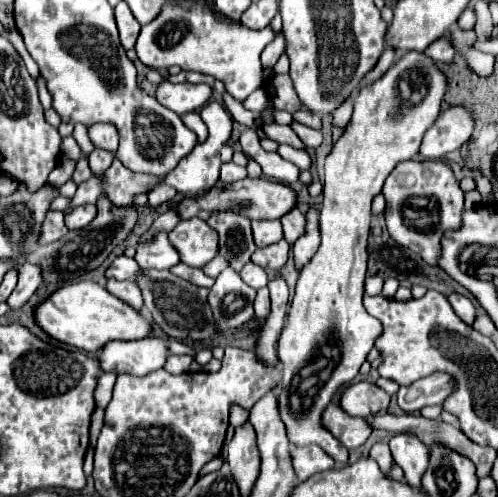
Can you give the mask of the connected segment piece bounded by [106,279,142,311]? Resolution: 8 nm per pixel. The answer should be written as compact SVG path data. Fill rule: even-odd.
M110 279L106 289L116 295L120 301L128 303L130 307L136 307L136 311L142 311L142 295L140 295L140 289L136 287L136 283L132 281L116 281L116 279Z

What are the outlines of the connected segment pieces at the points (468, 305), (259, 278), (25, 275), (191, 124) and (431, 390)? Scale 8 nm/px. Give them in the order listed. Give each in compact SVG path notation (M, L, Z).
M456 293L448 295L448 301L450 301L452 309L456 311L456 315L458 315L464 323L472 325L474 315L476 315L476 313L474 313L474 305L472 305L472 301L470 301L468 297L464 297L464 295L456 295Z
M246 263L244 269L240 271L240 277L244 279L244 283L248 283L248 285L254 287L254 289L266 287L266 283L268 283L268 275L266 275L266 271L264 271L262 267L254 265L254 263Z
M24 263L16 267L18 271L18 285L12 291L12 295L8 297L8 305L10 309L18 309L22 307L38 289L38 285L42 283L42 275L40 275L40 267L36 267L34 263Z
M190 111L188 115L182 115L182 121L188 129L192 129L198 135L198 141L206 141L208 131L206 131L206 125L204 125L204 121L200 119L200 115L196 111Z
M434 373L430 377L418 379L408 387L400 387L398 397L402 397L402 411L414 413L426 405L442 403L454 389L454 381L446 373Z

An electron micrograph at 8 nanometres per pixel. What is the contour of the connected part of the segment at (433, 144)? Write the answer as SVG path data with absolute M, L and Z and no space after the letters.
M444 107L436 123L426 131L418 155L428 161L444 159L470 139L472 127L474 121L464 107Z

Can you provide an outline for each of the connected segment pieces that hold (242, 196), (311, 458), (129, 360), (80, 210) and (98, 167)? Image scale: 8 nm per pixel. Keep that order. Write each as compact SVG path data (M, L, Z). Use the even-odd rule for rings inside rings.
M246 177L228 185L218 179L212 191L208 191L208 195L200 195L200 199L182 199L180 203L176 203L174 209L180 215L180 219L192 219L192 217L208 219L216 211L228 211L236 207L236 211L244 211L244 215L248 215L250 221L256 221L256 219L280 219L294 205L296 205L296 193L286 183L264 179L264 177L258 179Z
M316 445L292 447L292 467L296 471L298 481L306 481L310 475L318 471L332 469L334 461Z
M148 337L140 341L108 343L104 351L96 353L102 371L146 375L150 371L162 369L168 357L166 341L158 337Z
M80 205L80 207L74 207L66 215L66 225L68 225L68 229L82 229L94 217L96 217L96 205Z
M94 149L88 157L90 161L90 169L94 175L100 175L102 171L106 171L110 167L110 163L114 161L114 155L108 155L108 151L100 151L100 149Z

